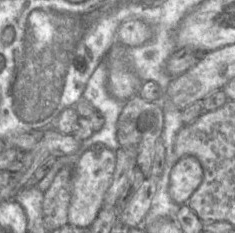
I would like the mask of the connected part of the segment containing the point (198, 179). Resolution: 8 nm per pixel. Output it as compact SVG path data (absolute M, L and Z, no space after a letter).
M192 155L180 158L173 166L169 179L169 194L179 205L187 203L203 180L200 161Z

